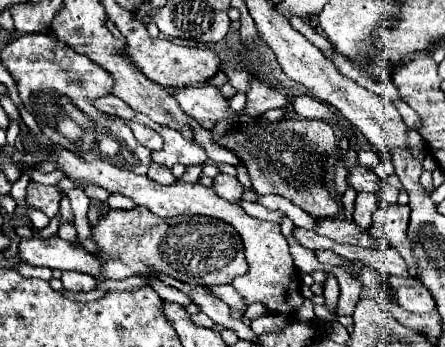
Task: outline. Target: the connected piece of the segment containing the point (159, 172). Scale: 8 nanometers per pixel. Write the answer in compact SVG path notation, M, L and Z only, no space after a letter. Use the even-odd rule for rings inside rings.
M151 162L151 168L149 168L147 176L151 180L155 180L157 184L175 184L175 176L171 174L171 170L163 168L161 164L155 164L155 162Z

